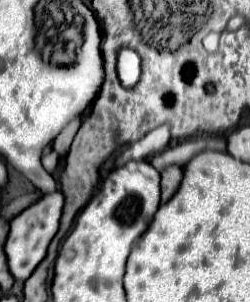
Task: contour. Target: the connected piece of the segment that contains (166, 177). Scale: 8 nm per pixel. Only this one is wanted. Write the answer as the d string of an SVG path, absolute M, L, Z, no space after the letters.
M177 165L167 167L161 173L161 203L167 203L175 195L175 191L179 189L181 179L183 179L183 171Z

